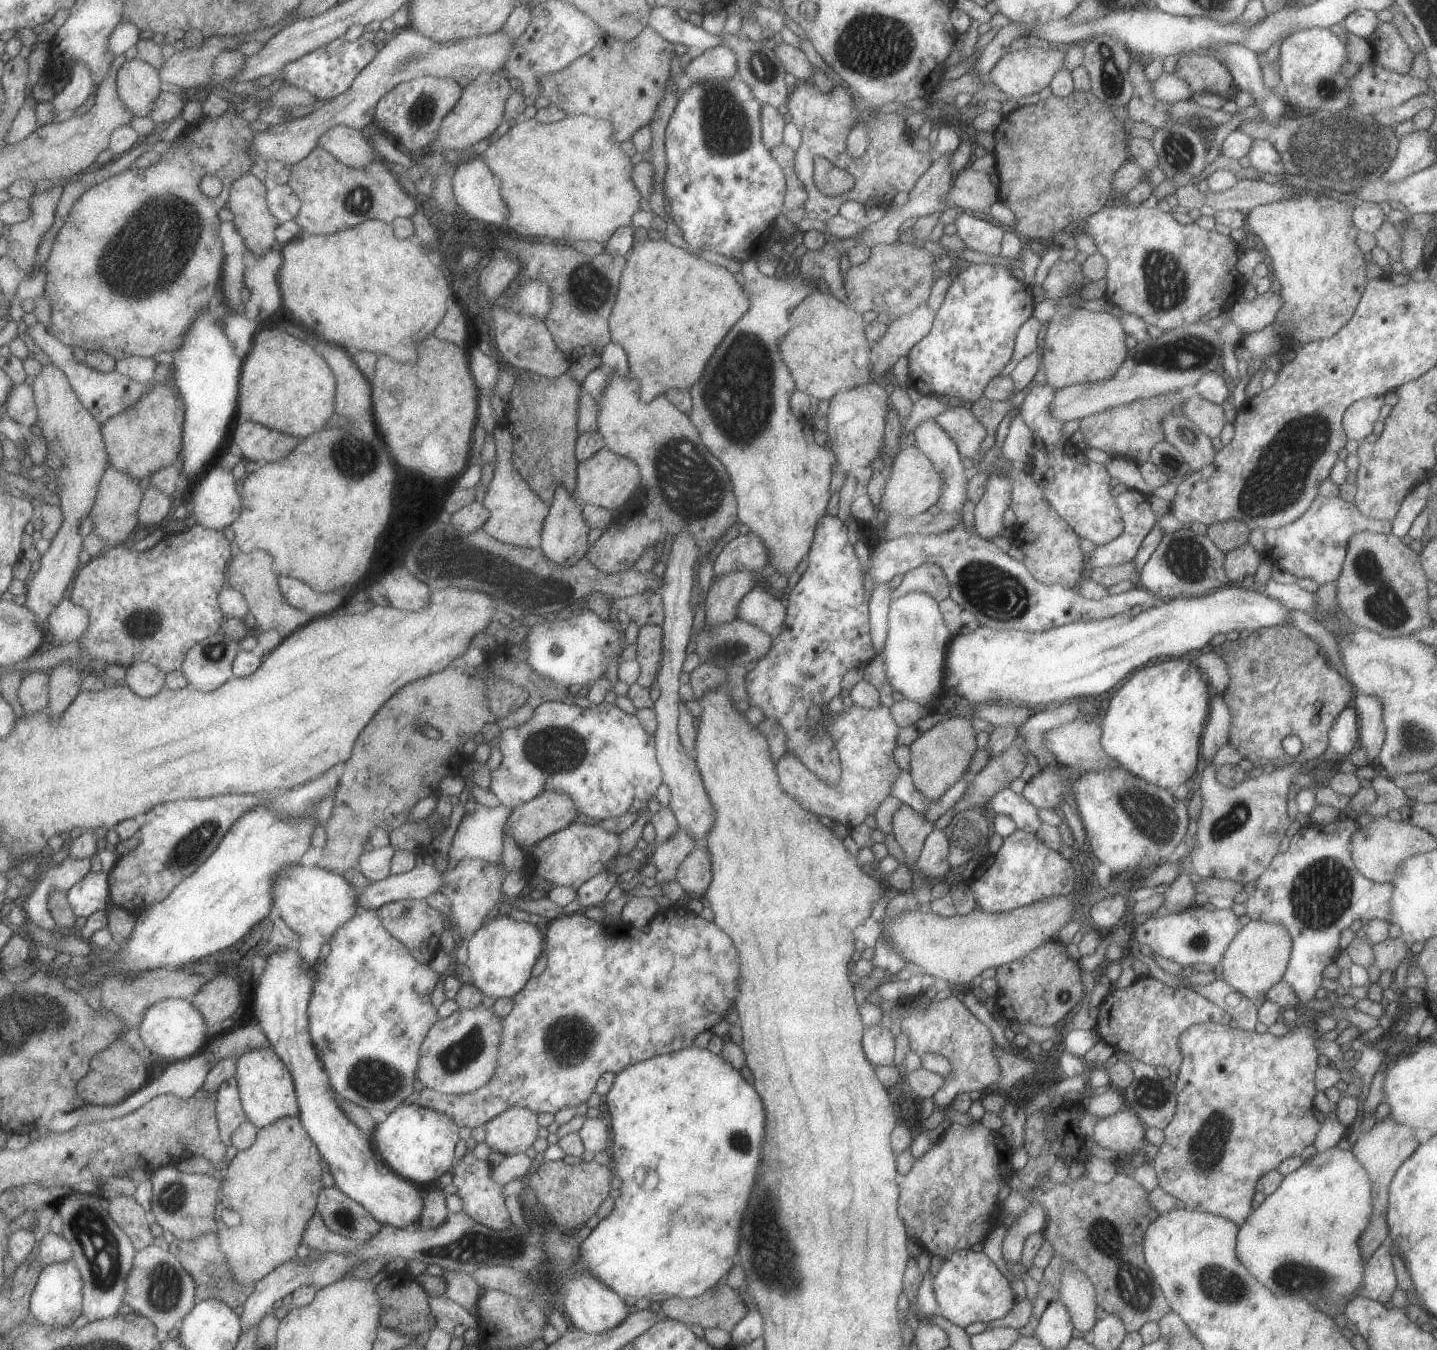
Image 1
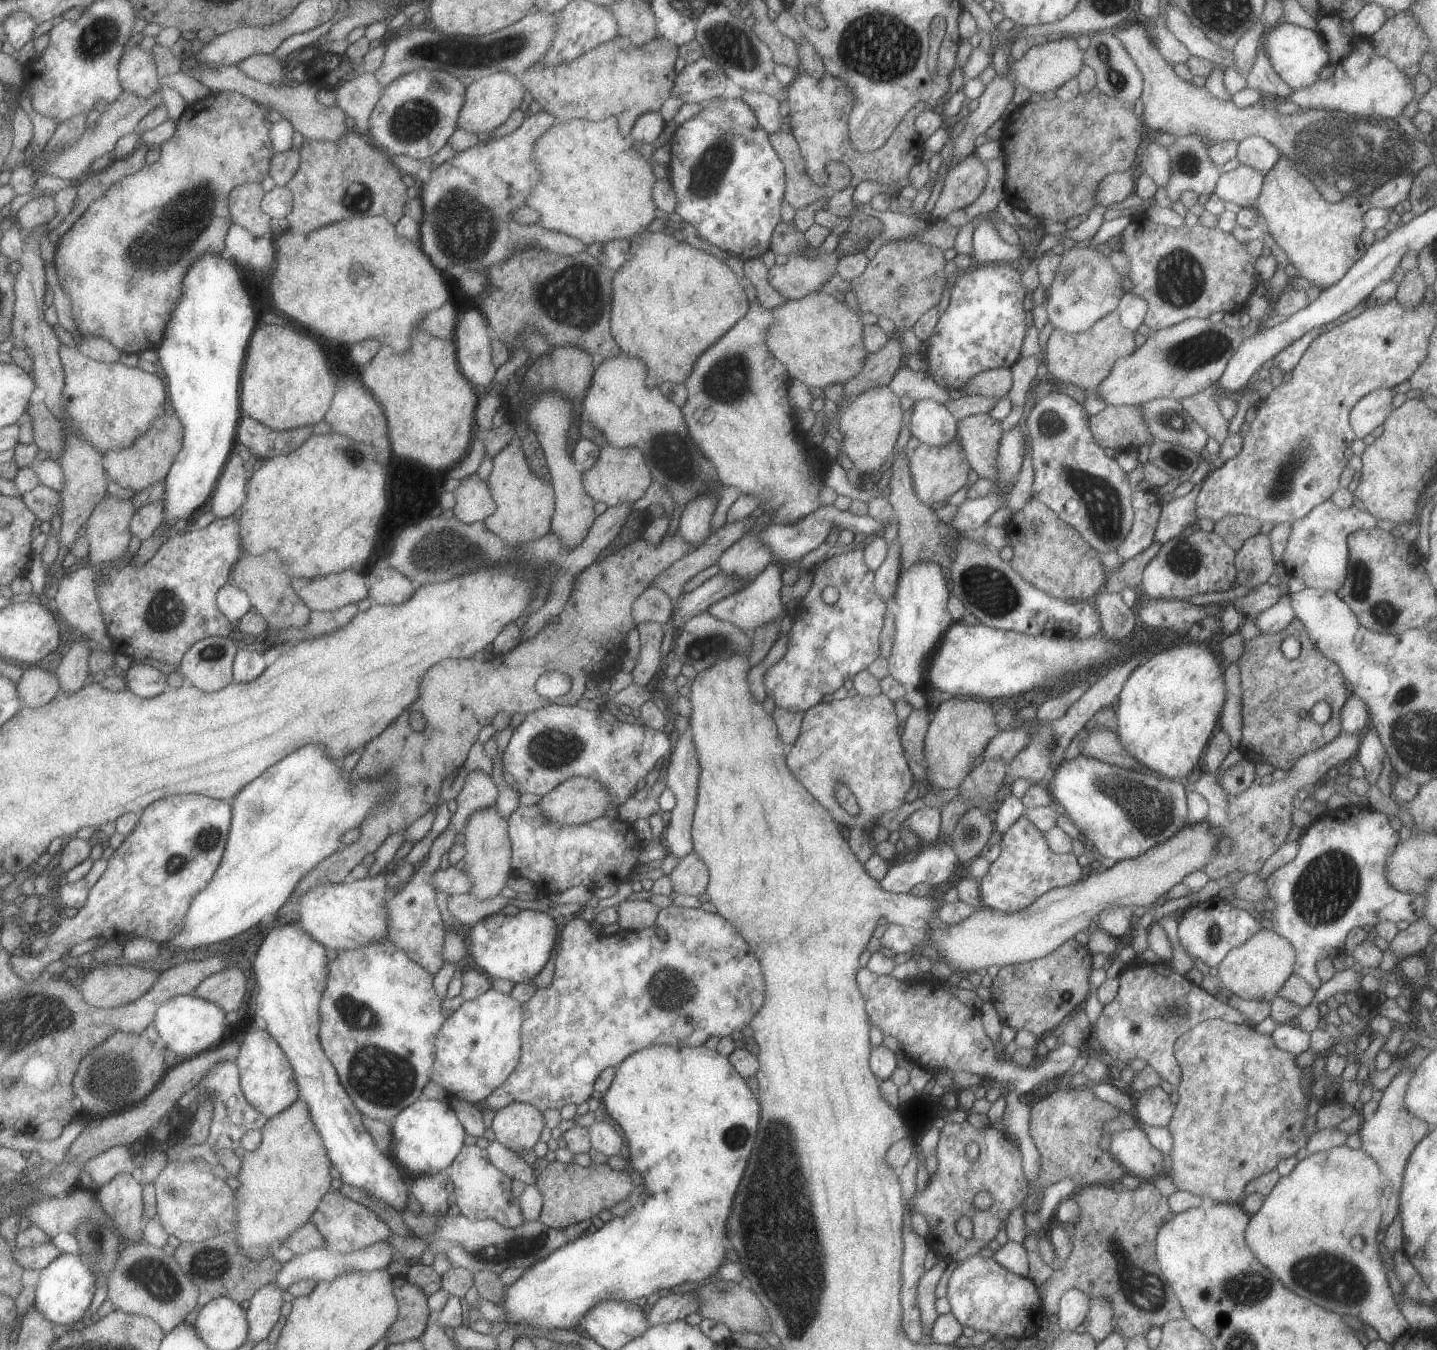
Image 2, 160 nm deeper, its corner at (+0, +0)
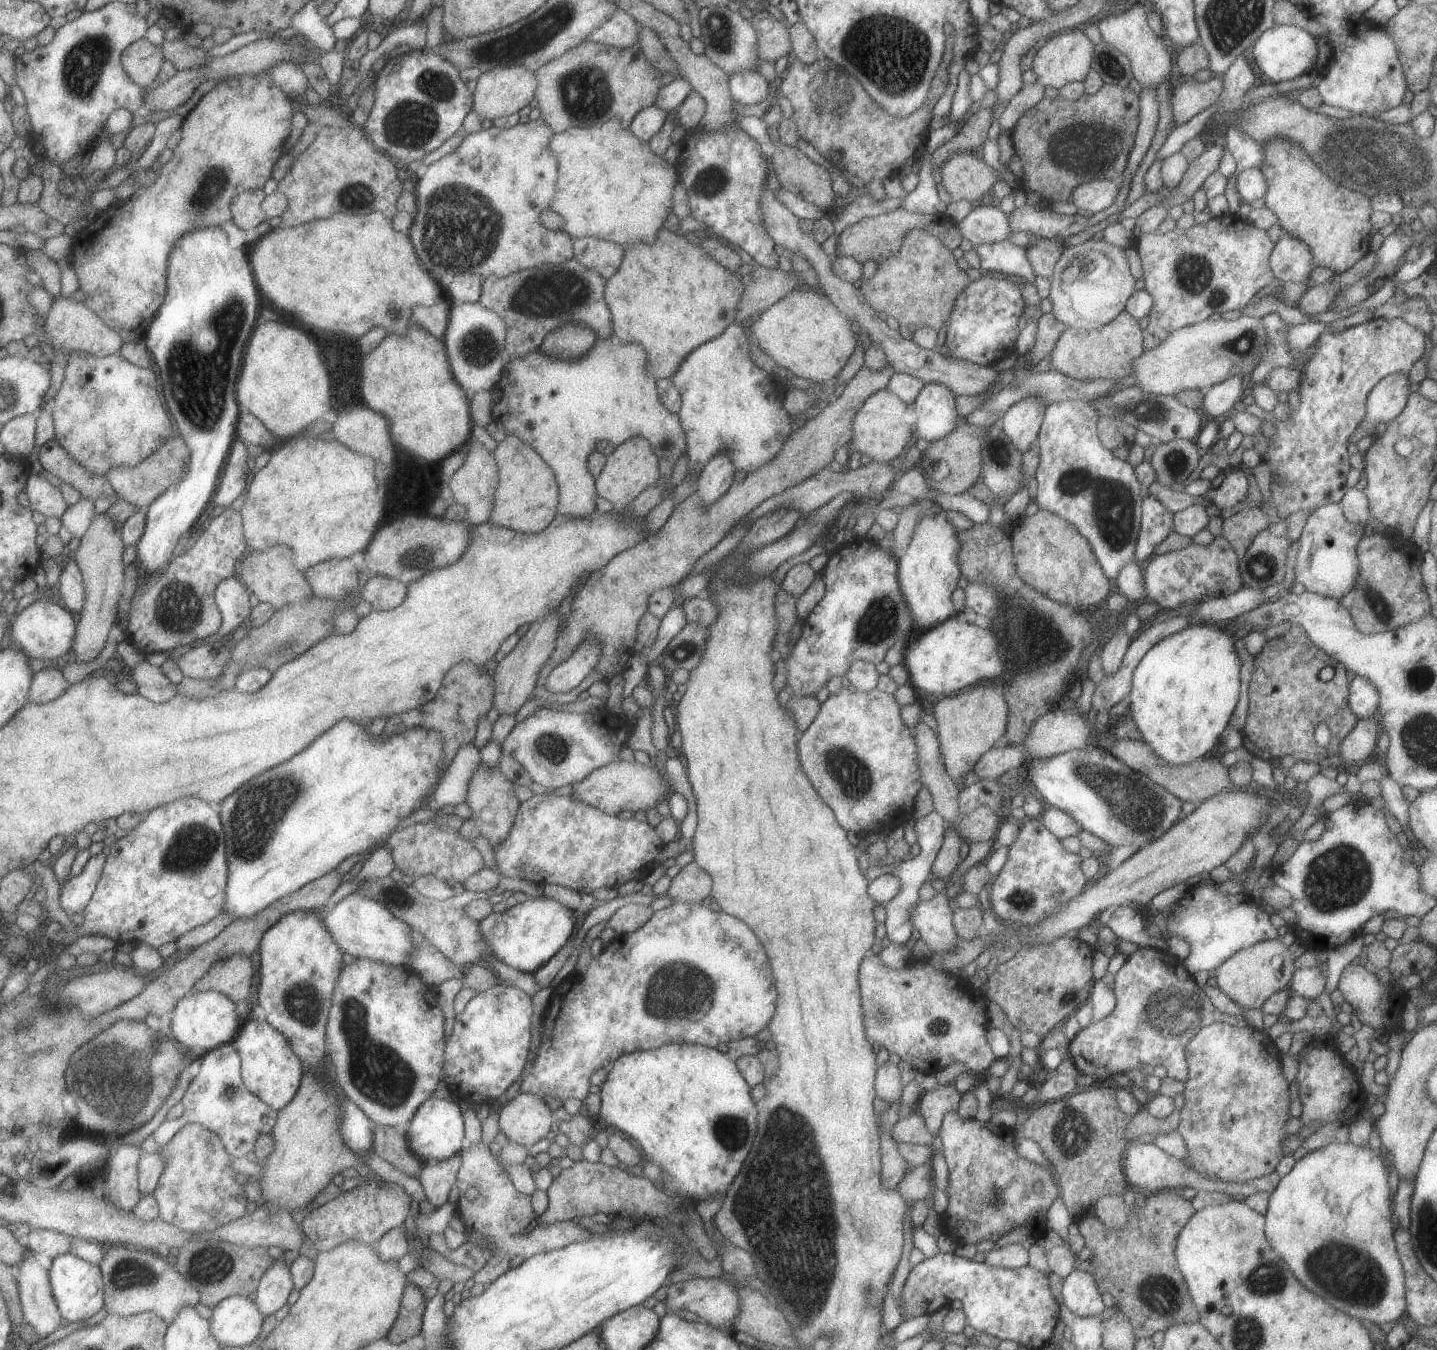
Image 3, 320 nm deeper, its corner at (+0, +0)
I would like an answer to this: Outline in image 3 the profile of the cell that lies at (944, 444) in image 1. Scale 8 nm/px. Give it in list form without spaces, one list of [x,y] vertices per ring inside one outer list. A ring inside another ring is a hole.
[[[924,383],[915,397],[909,410],[910,419],[915,422],[916,431],[914,435],[917,439],[922,438],[928,443],[932,443],[942,436],[949,434],[951,429],[959,424],[957,422],[957,409],[954,401],[954,394],[941,383]]]

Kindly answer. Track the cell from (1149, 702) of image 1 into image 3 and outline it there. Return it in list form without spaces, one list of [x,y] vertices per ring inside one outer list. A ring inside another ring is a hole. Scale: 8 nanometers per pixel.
[[[1191,622],[1177,634],[1171,634],[1154,644],[1143,655],[1132,674],[1128,692],[1128,713],[1142,738],[1141,742],[1169,766],[1181,766],[1202,758],[1220,741],[1221,732],[1239,696],[1239,660],[1235,652],[1236,632],[1221,628],[1219,624]]]

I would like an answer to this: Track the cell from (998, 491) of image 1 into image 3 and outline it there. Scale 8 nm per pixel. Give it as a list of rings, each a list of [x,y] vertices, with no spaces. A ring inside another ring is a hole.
[[[1026,396],[1014,402],[1001,414],[999,427],[1012,445],[1015,445],[1021,452],[1026,451],[1029,444],[1038,438],[1046,406],[1039,397]]]

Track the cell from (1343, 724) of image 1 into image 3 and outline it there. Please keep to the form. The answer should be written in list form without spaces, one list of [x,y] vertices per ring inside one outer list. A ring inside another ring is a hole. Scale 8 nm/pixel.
[[[1350,675],[1347,702],[1357,720],[1375,717],[1377,700],[1377,690],[1365,678]]]

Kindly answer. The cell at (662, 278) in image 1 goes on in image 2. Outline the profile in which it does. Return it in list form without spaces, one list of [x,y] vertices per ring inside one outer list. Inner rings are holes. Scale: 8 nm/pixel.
[[[661,232],[635,234],[630,239],[630,246],[627,260],[613,274],[610,334],[620,352],[645,365],[646,388],[658,387],[663,382],[683,385],[699,354],[715,344],[749,311],[743,284],[723,261],[684,242],[676,242],[671,235]]]

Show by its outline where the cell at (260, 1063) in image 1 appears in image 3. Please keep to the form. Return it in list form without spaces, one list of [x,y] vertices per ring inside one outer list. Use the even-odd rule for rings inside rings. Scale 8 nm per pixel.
[[[247,1017],[233,1044],[242,1056],[243,1082],[257,1098],[261,1098],[277,1111],[294,1101],[302,1086],[306,1070],[303,1060],[295,1054],[294,1048],[283,1032],[279,1032],[267,1020],[257,1022]]]

